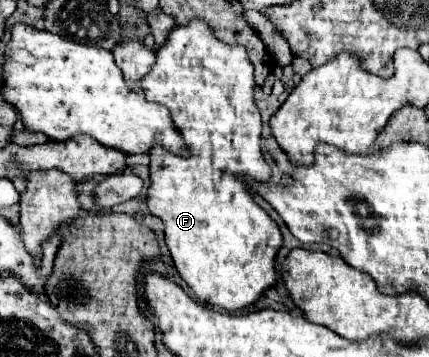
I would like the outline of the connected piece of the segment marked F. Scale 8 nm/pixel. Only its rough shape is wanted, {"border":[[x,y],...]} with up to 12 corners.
{"border":[[202,20],[140,80],[190,156],[150,150],[148,210],[200,302],[276,284],[248,180],[254,68]]}

